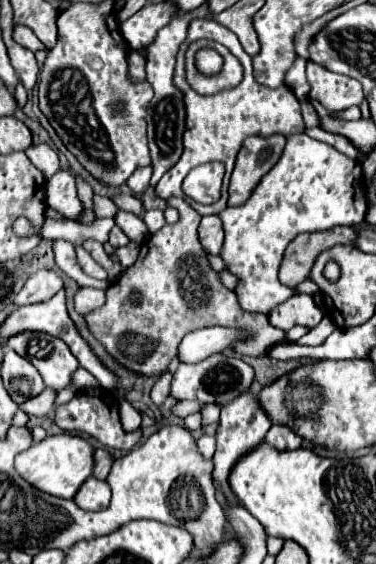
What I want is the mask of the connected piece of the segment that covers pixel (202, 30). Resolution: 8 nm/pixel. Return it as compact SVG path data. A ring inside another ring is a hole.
M195 20L191 22L189 28L189 36L187 40L180 46L176 56L176 66L173 78L177 88L183 90L185 94L185 106L187 106L187 130L183 134L183 154L181 160L169 170L165 172L165 176L161 178L161 182L155 186L155 194L163 200L169 200L173 196L185 196L181 190L181 182L183 178L189 174L189 170L193 170L195 166L203 164L203 162L223 162L225 164L225 180L223 180L223 202L215 202L209 206L197 204L197 202L189 202L201 216L205 214L219 214L225 206L227 206L227 186L229 186L229 176L237 158L237 152L241 150L241 144L247 136L273 136L273 134L281 134L281 136L291 136L291 134L299 134L305 132L305 122L301 118L301 110L299 110L299 102L295 100L295 96L291 94L289 88L277 88L271 90L267 86L261 86L251 72L251 58L243 50L237 36L213 22L213 20ZM201 38L209 38L215 42L221 42L223 46L227 46L241 62L245 68L245 76L241 80L241 84L237 88L219 92L215 96L201 96L195 90L191 90L191 86L187 84L185 79L185 52L193 42L193 40L201 40Z

